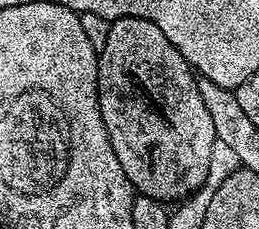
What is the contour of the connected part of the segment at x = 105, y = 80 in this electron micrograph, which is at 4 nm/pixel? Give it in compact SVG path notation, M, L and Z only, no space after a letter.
M118 17L110 24L107 31L107 43L103 43L97 58L99 111L103 115L103 127L107 127L107 135L111 139L111 147L115 151L115 159L119 159L119 167L123 167L127 179L133 184L134 190L140 196L153 197L156 201L162 203L170 203L169 201L177 203L195 193L207 179L211 147L217 140L217 136L215 135L215 123L211 123L211 115L207 112L207 106L199 95L197 82L198 78L193 70L189 68L189 64L183 59L183 55L179 55L179 51L171 43L171 39L167 39L167 35L163 31L159 31L159 27L154 21L149 20L147 17Z

